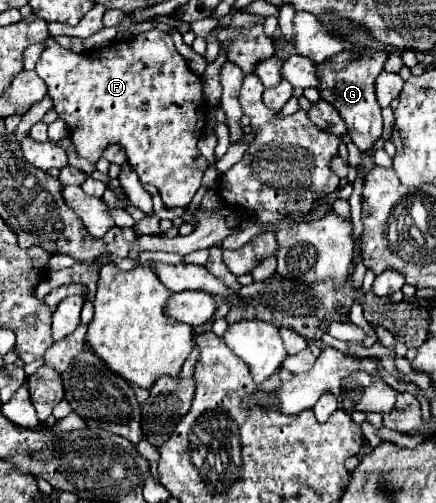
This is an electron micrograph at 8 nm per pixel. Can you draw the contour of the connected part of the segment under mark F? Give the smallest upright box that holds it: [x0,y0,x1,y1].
[36,28,208,208]

